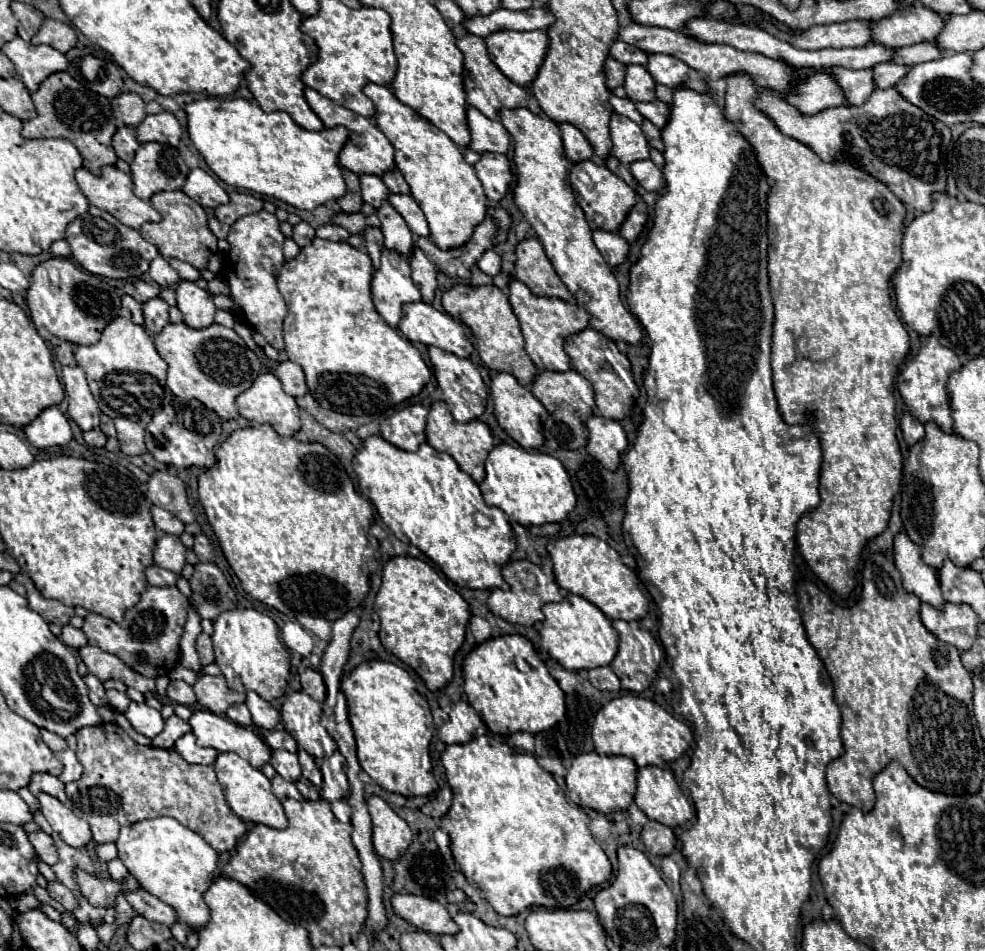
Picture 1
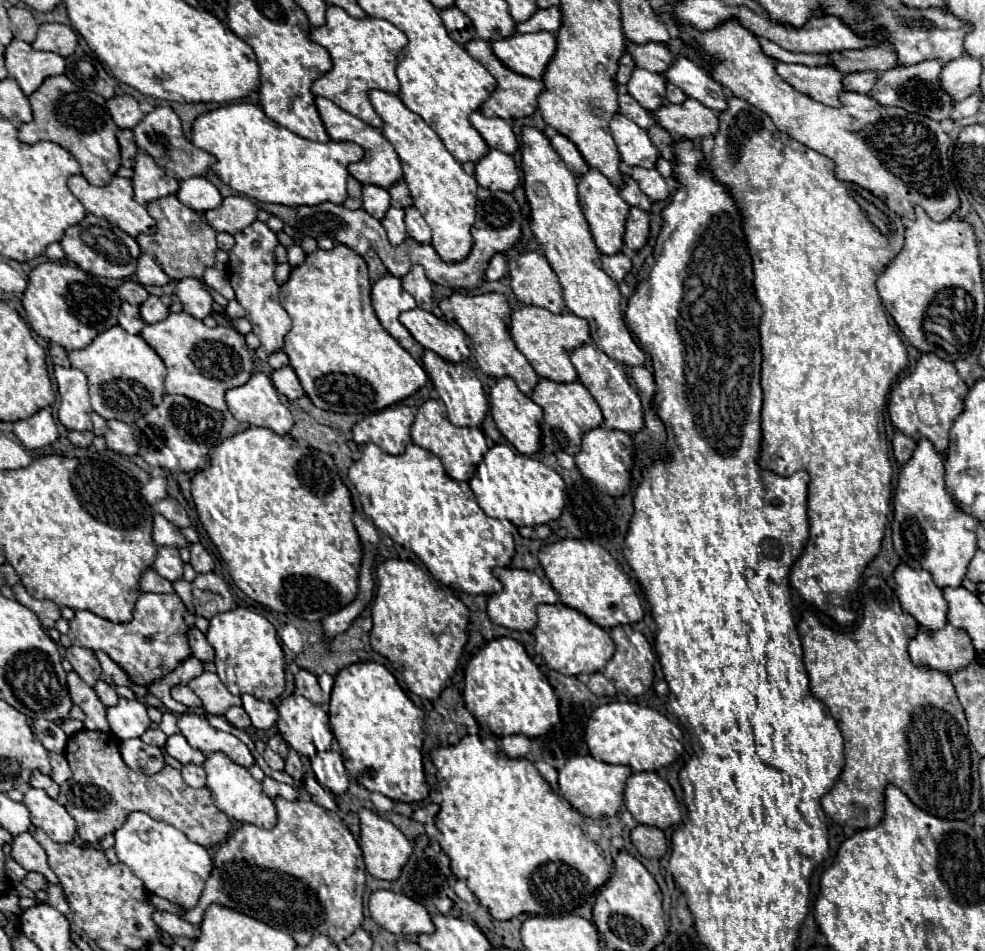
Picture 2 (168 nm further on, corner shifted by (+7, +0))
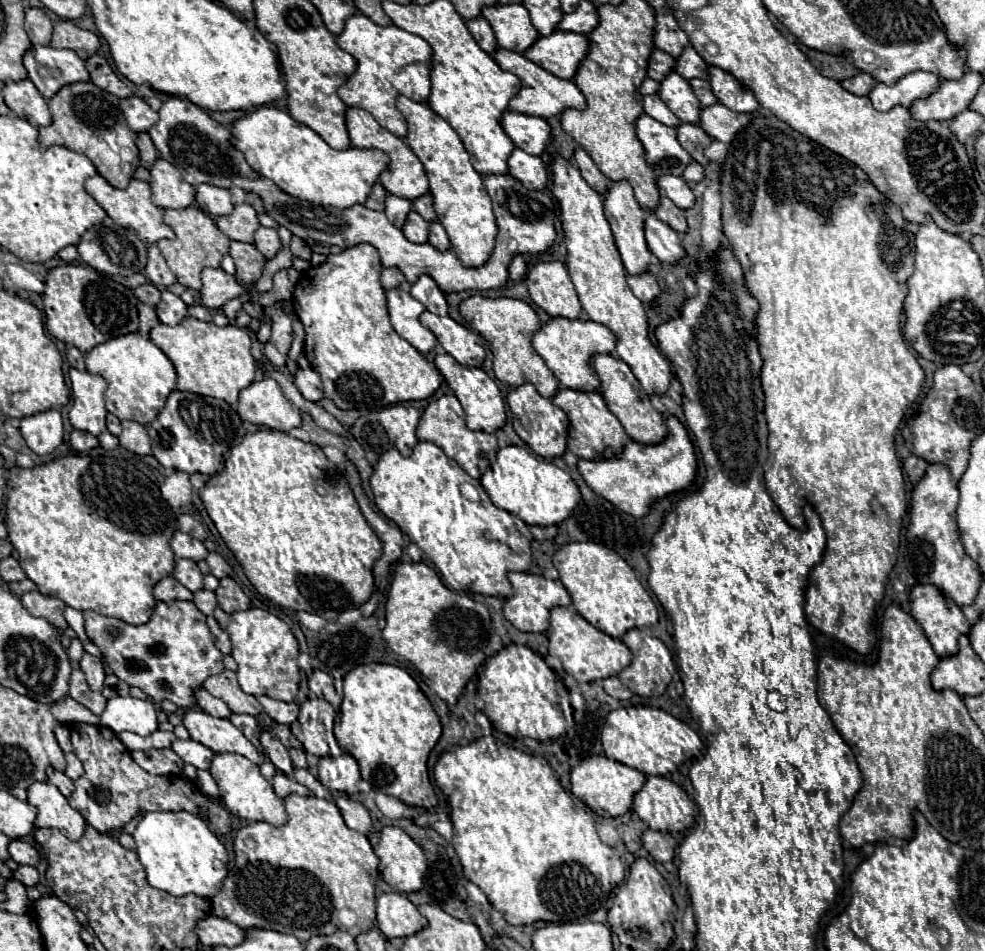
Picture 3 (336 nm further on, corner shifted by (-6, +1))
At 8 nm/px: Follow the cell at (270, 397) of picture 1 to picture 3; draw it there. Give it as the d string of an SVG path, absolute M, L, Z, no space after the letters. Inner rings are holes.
M274 380L252 382L248 388L244 388L238 398L238 414L246 422L280 432L298 428L302 422L298 408L286 400Z

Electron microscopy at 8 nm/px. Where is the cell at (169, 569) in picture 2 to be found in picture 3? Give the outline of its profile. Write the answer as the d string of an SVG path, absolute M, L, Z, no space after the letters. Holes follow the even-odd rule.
M176 560L176 568L172 574L182 586L186 586L190 592L198 592L204 588L202 572L198 570L196 562L192 560Z

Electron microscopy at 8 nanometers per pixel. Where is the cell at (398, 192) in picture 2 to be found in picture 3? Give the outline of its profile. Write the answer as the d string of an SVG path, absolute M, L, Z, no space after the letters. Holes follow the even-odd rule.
M430 194L416 198L416 200L414 200L414 210L416 210L426 222L434 222L434 220L436 220L434 202L432 202L432 196L430 196Z

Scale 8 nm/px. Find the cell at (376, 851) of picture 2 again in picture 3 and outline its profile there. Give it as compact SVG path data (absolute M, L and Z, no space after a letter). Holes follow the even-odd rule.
M386 826L374 848L380 858L380 876L396 892L418 892L426 874L426 856L422 848L400 828Z

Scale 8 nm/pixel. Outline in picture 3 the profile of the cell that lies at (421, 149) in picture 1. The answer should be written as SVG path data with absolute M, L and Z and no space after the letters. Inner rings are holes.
M400 96L398 108L408 122L406 142L426 168L430 180L430 194L434 198L434 208L440 214L438 222L448 232L454 254L464 266L470 268L484 266L492 256L498 226L492 212L492 200L482 184L480 174L472 168L470 156L462 140L452 130L452 126L446 120L442 120L430 106Z

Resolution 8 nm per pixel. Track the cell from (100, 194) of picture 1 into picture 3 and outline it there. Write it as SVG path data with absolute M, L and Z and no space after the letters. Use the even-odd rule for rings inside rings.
M96 174L96 176L88 178L84 186L86 186L88 194L106 210L106 214L116 224L120 224L126 230L132 230L144 244L154 244L154 242L158 242L162 238L170 238L170 240L176 238L172 228L168 224L164 224L164 210L152 204L152 200L150 200L150 184L148 182L130 180L130 186L120 190L120 188L110 186L100 174Z

